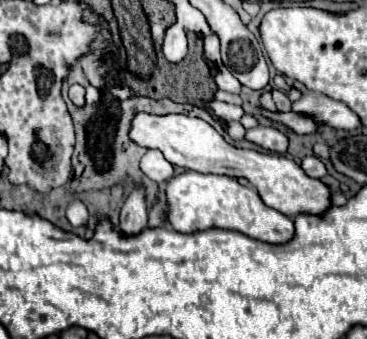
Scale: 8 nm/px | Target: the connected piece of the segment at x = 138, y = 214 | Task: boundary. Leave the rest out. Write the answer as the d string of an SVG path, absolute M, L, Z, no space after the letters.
M135 187L121 209L119 229L125 235L137 235L147 227L147 201L143 187Z

